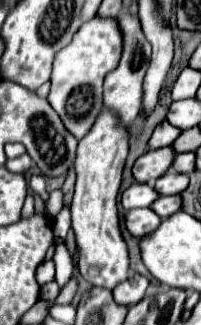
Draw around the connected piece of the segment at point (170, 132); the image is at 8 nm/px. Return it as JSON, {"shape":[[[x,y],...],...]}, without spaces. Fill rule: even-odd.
{"shape":[[[162,121],[162,123],[154,129],[154,133],[152,133],[150,141],[148,141],[148,147],[150,147],[150,149],[168,147],[168,145],[172,145],[172,141],[176,141],[178,135],[180,135],[180,129],[176,129],[176,127],[170,125],[168,121]]]}

